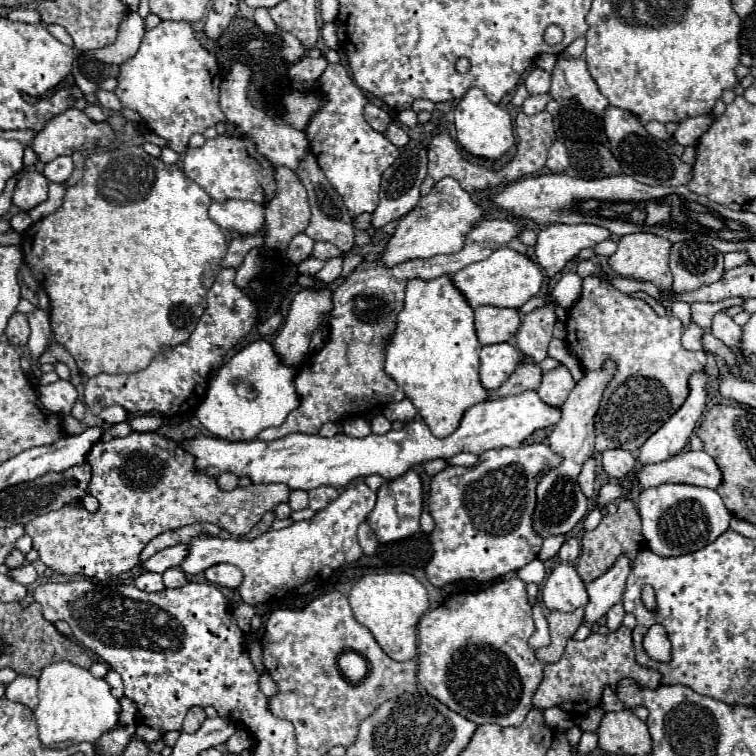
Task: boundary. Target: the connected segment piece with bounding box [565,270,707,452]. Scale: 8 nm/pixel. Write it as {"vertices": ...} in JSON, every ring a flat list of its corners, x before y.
{"vertices":[[601,270,601,274,591,274,583,278,581,284,581,298,569,308,567,314,567,348,573,352,573,356,579,360,583,372,599,370,607,360,613,360,617,366,615,376,609,380,603,400,599,406,599,412,595,416,595,450,603,452,607,448,623,448,623,450,639,450,645,440,679,410,679,406,687,398,687,378,693,372,699,372,705,368,707,356,705,352,687,352,681,346,681,334,683,326,681,320,673,314,659,316,645,300,633,298,629,294,619,292,611,282,609,274]]}

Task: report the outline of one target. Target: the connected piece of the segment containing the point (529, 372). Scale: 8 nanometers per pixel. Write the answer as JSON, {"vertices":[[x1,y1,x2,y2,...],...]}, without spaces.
{"vertices":[[527,358,527,364,517,366,517,370,507,378,507,382,503,382,497,390,489,390,489,400,497,400,497,398,507,398,513,394,521,394,525,390,537,390,541,384,541,370,539,366]]}

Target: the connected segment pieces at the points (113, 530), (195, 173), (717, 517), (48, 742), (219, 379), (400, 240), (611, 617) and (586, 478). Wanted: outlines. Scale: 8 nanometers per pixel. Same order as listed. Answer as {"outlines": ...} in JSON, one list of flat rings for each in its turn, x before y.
{"outlines":[[[131,432,131,434,125,436,125,438,113,438,113,440,109,440,109,442,97,442,97,444,91,448,91,452,89,452,87,462,89,462,89,466,91,466,89,492,99,500,99,510,97,510,95,514,55,510,55,512,49,512,49,514,43,514,43,516,31,520,31,522,25,526,27,536,31,536,31,540,33,540,33,548,39,552,39,560,41,560,47,568,51,568,53,572,57,572,57,574,61,574,61,576,69,576,69,578,71,578,71,576,85,576,85,578,95,578,95,580,107,582,109,578,113,578,113,576,117,576,117,574,121,574,121,572,127,572,127,570,131,570,133,566,137,566,137,564,139,564,139,554,141,554,141,550,145,548,145,544,147,544,149,540,153,540,155,536,159,536,159,534,163,534,163,532,167,532,167,530,177,530,177,528,181,528,181,526,195,524,195,522,211,522,211,524,227,530,227,532,233,534,233,536,243,536,243,534,247,534,247,532,261,520,261,516,263,516,265,512,275,510,275,506,281,504,281,502,289,502,289,492,291,492,285,484,249,484,249,486,245,486,245,488,237,486,237,488,225,492,225,490,221,490,221,488,217,486,217,478,215,478,215,476,209,476,205,470,199,470,199,468,195,466,195,456,193,456,193,454,189,454,189,452,187,452,179,442,175,442,173,438,163,436,163,434,157,434,157,432,143,432,143,434,141,434,141,432]],[[217,136,207,140,201,148,189,148,183,158,183,172,187,178,197,182,213,200,241,198,255,204,267,204,275,196,273,166,257,150,255,144,247,138]],[[661,484,647,488,639,496,639,514,643,522,643,538,659,556,681,556,717,540,727,528,731,514,715,490,691,484]],[[67,660,45,666,39,676,39,706,35,718,39,726,39,740,47,748,67,748,79,742,95,744,105,732,117,726,121,706,111,696,105,680,93,678,89,670]],[[257,340,221,366,195,416,217,438,231,442,255,440,263,428,283,424,287,414,299,406,293,378,295,368,281,364,267,340]],[[453,178,439,180,427,196,419,200,419,204,399,222,393,238,389,240,381,260,387,266,395,266,413,258,433,258,437,254,455,254,463,248,465,234,477,224,483,216,483,208,479,208,471,196,455,182]],[[615,604,609,612,607,612,607,626,609,630,617,630,623,622,623,616,625,616,625,610,623,610,623,604]],[[589,460,583,464,579,474,579,486,587,498,595,496,595,470,597,470,597,462]]]}

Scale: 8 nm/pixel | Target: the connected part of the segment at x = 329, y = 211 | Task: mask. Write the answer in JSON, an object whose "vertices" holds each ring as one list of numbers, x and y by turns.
{"vertices":[[307,150,307,154,303,156,303,160,299,162,299,166,295,168,295,174,297,174,299,182,305,186,307,194,309,194,309,204,311,204,311,222,309,222,305,234,309,238,313,238,313,240,325,240,325,242,335,244,341,250,341,254,345,256,353,248,353,244,355,244,351,216,349,216,347,206,343,204,343,198,337,194,337,190,325,178,325,174,319,168,317,158,311,154,311,150]]}

